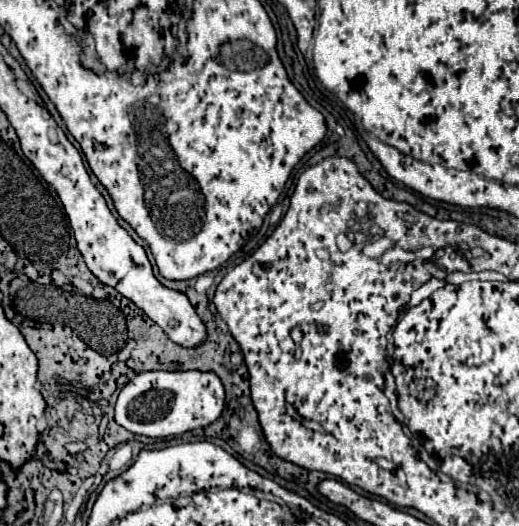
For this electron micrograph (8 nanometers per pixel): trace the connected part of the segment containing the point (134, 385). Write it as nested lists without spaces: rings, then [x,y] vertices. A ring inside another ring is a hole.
[[[141,372],[119,394],[115,420],[135,435],[165,439],[213,424],[225,404],[225,388],[215,372]]]

